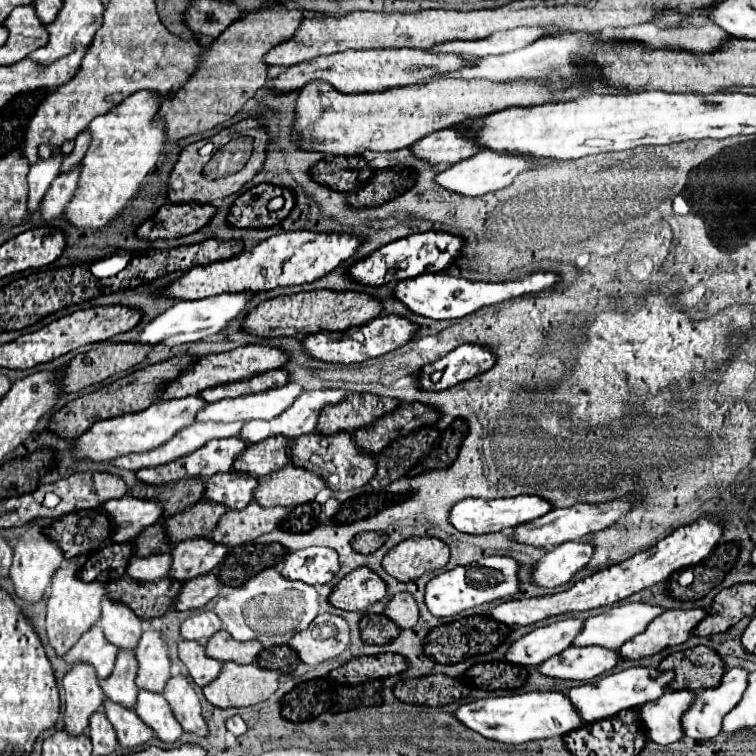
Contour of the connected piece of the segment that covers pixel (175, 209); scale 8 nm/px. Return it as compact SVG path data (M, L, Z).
M167 203L153 217L143 221L135 235L139 239L175 239L199 231L213 215L213 205L195 205L195 203Z

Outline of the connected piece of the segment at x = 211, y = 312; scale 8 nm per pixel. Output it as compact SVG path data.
M223 293L219 297L209 297L203 301L177 301L173 307L169 307L165 313L157 315L153 321L149 321L143 331L139 333L139 337L135 339L135 343L139 345L165 345L165 347L173 347L173 345L183 345L183 343L193 343L193 341L201 341L209 335L219 333L221 329L225 329L225 325L237 317L239 311L243 311L245 303L253 299L249 293Z

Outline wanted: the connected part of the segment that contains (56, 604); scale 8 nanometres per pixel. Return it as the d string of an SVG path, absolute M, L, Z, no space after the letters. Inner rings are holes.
M83 557L71 559L71 563L65 569L59 569L51 581L47 601L47 639L59 657L63 657L101 617L103 585L87 585L85 581L79 581L79 577L75 577L75 565L79 565L79 561L83 561Z

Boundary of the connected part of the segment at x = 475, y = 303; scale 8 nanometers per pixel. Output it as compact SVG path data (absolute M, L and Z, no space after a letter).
M425 273L413 279L403 279L393 285L393 297L399 299L409 311L415 315L431 317L431 319L461 319L481 307L497 305L501 301L521 297L523 293L539 293L543 289L555 287L559 277L555 273L531 273L519 281L511 283L483 283L483 281L467 281L443 273Z

